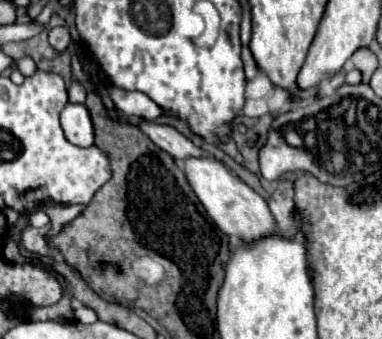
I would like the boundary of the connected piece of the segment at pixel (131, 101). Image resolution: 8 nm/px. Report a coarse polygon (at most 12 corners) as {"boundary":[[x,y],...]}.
{"boundary":[[114,88],[120,116],[168,116],[142,92]]}

